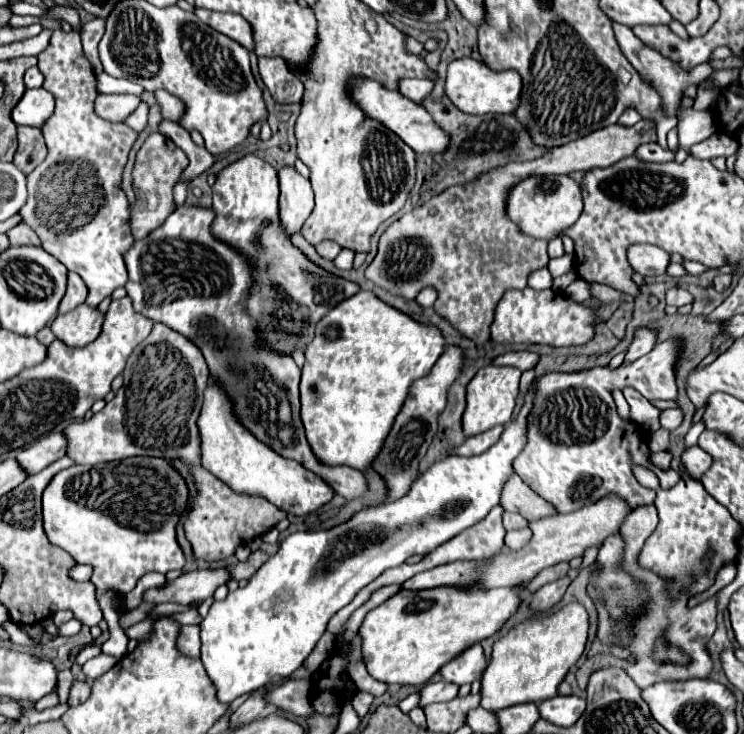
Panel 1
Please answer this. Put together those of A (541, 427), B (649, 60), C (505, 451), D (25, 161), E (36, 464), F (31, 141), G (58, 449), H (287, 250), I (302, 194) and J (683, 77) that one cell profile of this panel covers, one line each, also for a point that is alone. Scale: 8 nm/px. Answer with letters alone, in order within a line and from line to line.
A
B J
C
D F
E G
H
I

